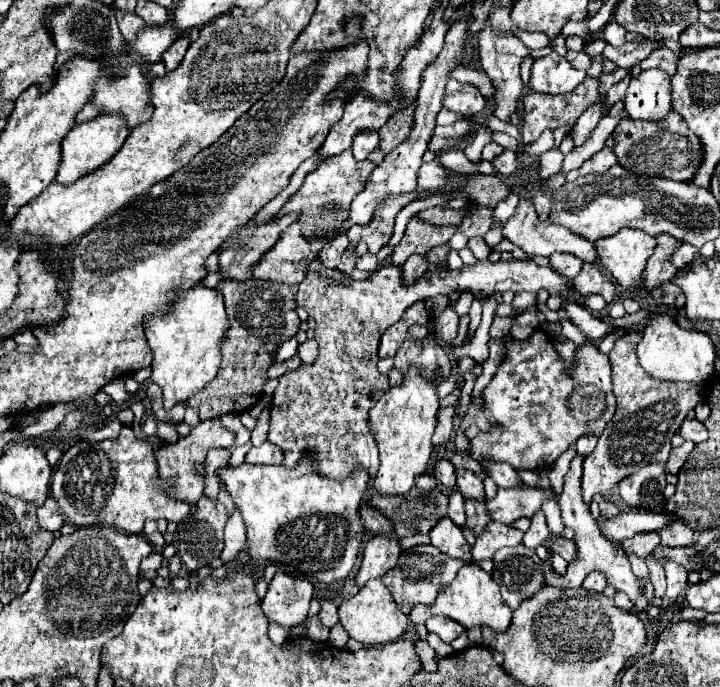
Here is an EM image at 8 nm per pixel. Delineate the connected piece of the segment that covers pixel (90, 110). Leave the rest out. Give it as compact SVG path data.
M87 104L77 114L76 124L90 121L100 114L100 109L94 104Z

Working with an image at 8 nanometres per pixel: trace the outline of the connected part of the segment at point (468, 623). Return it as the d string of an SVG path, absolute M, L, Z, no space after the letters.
M471 563L471 565L463 565L457 573L457 577L447 585L441 587L435 603L429 607L433 615L445 615L453 621L457 621L459 625L463 625L465 629L471 629L473 625L489 625L495 631L505 631L511 623L511 615L513 611L507 607L507 603L501 599L499 587L497 583L491 579L489 573L485 573L479 565Z

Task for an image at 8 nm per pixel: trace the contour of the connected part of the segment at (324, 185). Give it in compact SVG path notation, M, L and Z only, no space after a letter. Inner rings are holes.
M351 149L343 151L341 155L335 155L335 157L329 157L325 159L315 171L311 171L307 177L305 177L305 183L303 187L297 191L297 195L293 195L285 207L277 213L277 217L283 217L283 215L289 215L289 213L301 213L299 221L303 225L303 233L309 237L309 239L323 239L323 237L329 237L333 235L335 229L341 227L341 223L347 219L349 215L349 205L353 201L353 197L363 191L365 187L365 181L367 181L367 175L371 175L371 171L375 169L377 165L369 159L365 161L357 161L351 153Z

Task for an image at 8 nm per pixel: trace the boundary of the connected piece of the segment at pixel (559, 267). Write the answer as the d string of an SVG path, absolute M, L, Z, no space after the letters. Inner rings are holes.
M555 253L555 255L551 255L549 259L551 259L553 269L559 271L561 275L565 275L565 277L575 277L575 275L579 275L581 265L583 265L581 259L577 259L575 255L567 255L567 253Z

